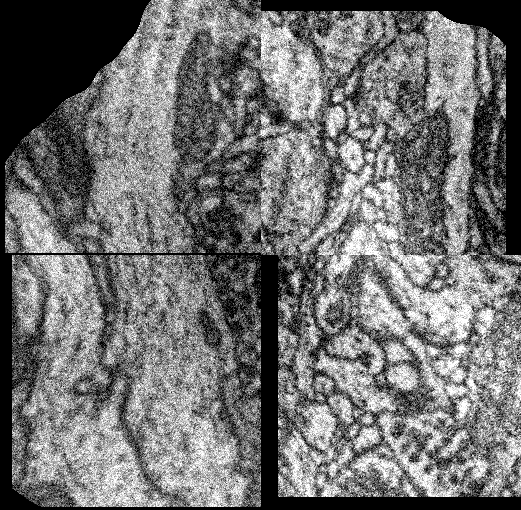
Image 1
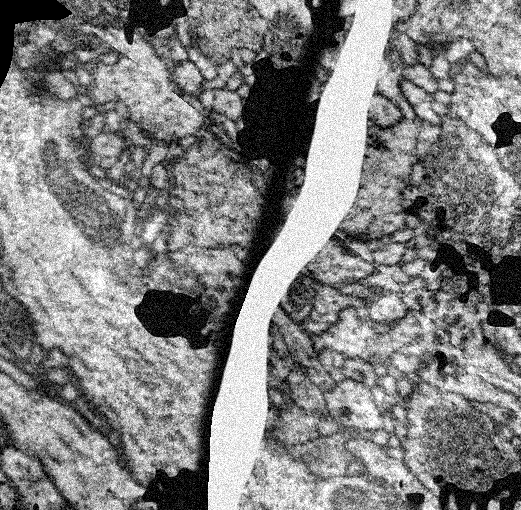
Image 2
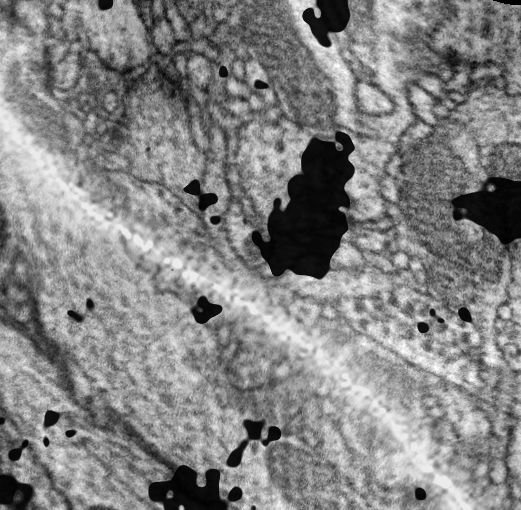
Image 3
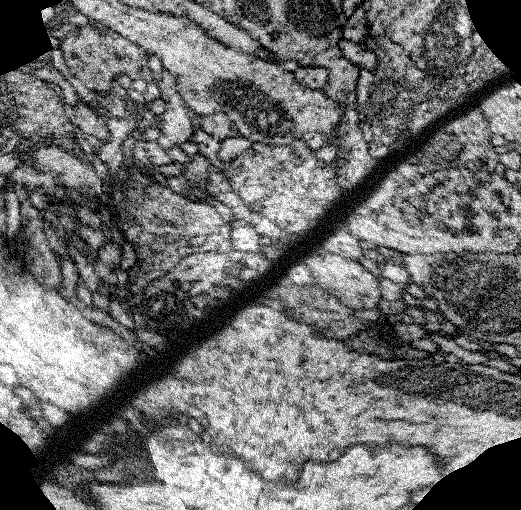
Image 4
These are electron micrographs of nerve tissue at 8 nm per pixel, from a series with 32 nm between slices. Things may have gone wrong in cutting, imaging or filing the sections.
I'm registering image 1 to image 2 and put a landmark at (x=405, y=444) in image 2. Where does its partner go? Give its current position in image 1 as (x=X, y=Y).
(x=330, y=475)

